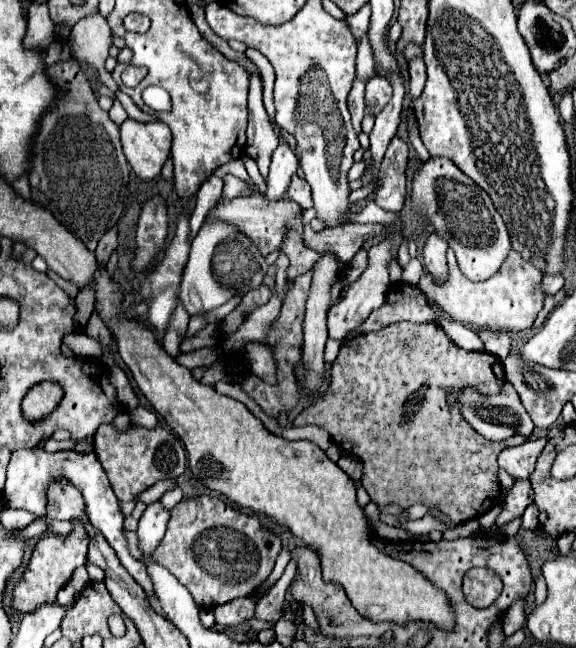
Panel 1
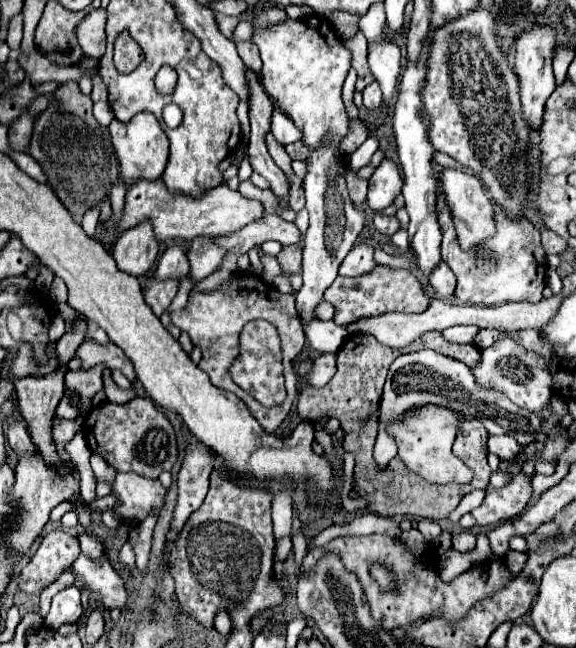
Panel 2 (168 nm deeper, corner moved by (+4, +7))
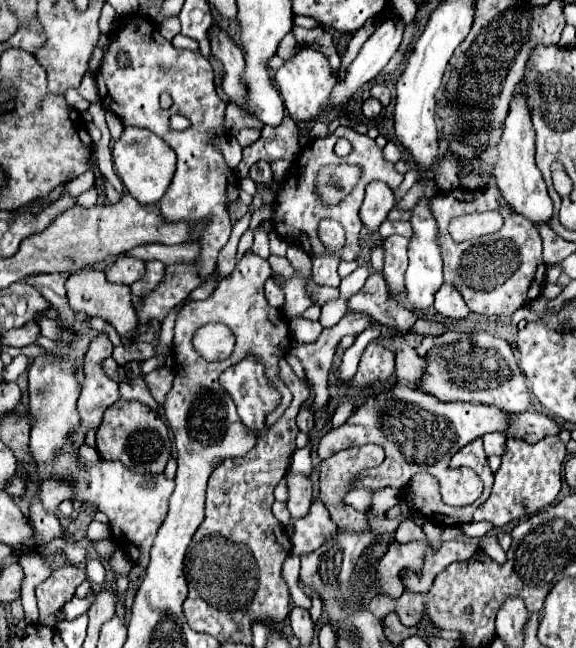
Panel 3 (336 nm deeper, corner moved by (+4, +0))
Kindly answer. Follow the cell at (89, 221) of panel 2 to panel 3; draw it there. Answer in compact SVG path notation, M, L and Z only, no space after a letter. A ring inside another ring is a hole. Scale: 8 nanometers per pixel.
M94 184L94 186L90 188L90 190L83 192L76 199L76 204L90 208L97 203L97 200L98 200L98 190L96 190L96 185Z

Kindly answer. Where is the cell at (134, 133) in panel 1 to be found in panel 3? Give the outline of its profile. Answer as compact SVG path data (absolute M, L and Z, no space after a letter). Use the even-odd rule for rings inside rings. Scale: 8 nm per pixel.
M125 127L120 138L114 142L112 160L122 184L142 204L156 204L164 196L176 168L176 154L172 148L146 128Z

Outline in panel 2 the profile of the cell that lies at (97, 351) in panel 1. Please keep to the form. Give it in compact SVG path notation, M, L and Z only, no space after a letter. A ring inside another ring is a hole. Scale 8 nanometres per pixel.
M56 315L48 327L48 337L50 337L50 343L56 343L62 335L64 335L64 319L60 315Z

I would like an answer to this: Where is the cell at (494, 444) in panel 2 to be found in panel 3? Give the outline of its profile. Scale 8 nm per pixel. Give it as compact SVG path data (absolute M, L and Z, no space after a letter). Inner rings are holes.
M500 432L484 434L482 440L484 440L484 450L488 456L502 456L504 454L506 440L504 440L504 436L500 436Z

